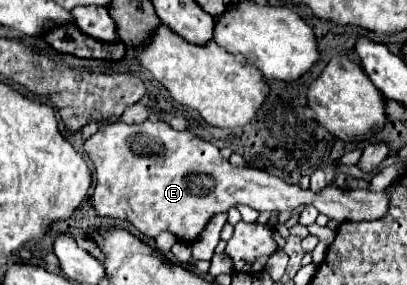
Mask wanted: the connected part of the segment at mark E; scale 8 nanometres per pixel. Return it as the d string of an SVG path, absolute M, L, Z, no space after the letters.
M116 120L100 128L92 138L86 140L84 150L96 168L96 188L92 196L92 206L98 216L108 216L116 220L126 220L138 228L144 236L156 238L160 232L172 232L182 242L194 242L206 228L212 216L228 212L232 206L246 204L258 212L292 212L298 206L314 204L322 214L336 222L348 220L378 220L388 214L388 192L372 190L342 190L336 186L326 186L320 194L312 190L302 190L294 184L286 184L274 174L258 170L254 166L232 166L222 158L216 146L190 134L178 132L170 124L157 120L146 120L142 124L124 124Z

